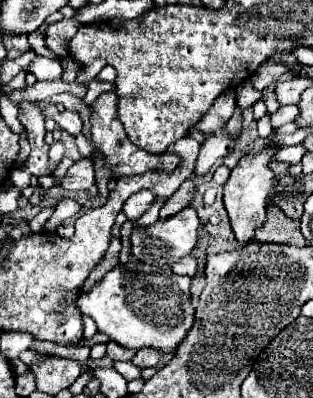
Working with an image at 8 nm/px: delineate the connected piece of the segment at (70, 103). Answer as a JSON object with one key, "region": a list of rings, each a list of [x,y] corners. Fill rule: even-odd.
{"region":[[[61,93],[46,100],[36,102],[35,104],[42,109],[47,103],[54,105],[63,104],[65,109],[80,113],[80,117],[82,117],[82,121],[84,121],[84,129],[82,129],[82,133],[86,133],[88,141],[92,141],[92,139],[90,139],[90,127],[92,127],[92,123],[90,123],[90,113],[92,113],[92,109],[90,109],[82,99],[79,99],[71,93]]]}

